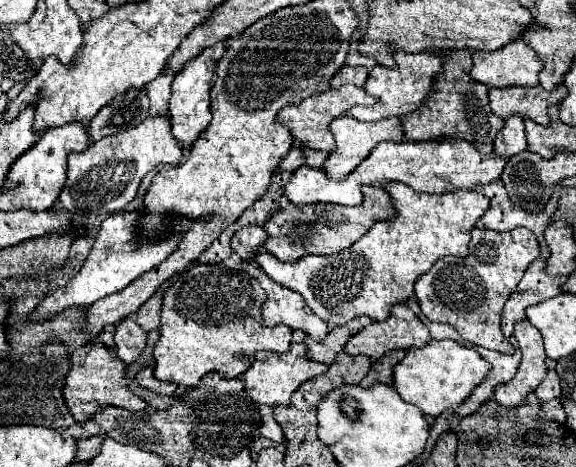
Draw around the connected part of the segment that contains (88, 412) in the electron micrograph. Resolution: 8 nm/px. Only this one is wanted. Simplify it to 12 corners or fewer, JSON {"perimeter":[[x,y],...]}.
{"perimeter":[[110,334],[70,354],[64,402],[76,422],[104,404],[146,408],[128,390]]}

